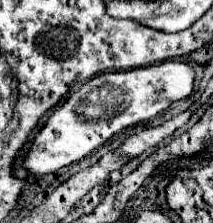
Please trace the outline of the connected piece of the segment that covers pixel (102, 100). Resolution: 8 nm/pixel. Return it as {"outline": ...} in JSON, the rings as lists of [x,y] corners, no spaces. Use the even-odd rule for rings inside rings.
{"outline":[[[164,61],[128,71],[100,73],[78,91],[70,93],[66,103],[52,113],[44,129],[36,135],[28,157],[24,159],[24,167],[32,175],[56,173],[66,165],[82,161],[126,127],[154,119],[174,101],[190,97],[192,91],[194,69],[182,61]]]}

